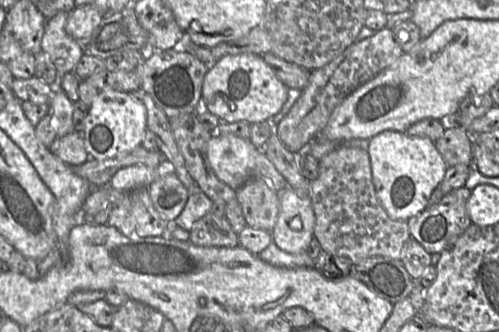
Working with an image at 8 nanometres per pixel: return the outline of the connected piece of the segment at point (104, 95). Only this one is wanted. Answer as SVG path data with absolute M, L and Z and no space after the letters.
M101 90L93 99L84 119L83 139L90 158L104 160L128 154L140 146L147 129L145 105L129 92Z

